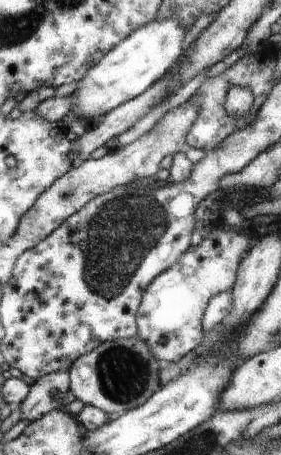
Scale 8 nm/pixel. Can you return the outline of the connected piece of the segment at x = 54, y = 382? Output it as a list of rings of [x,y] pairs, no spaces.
[[[69,371],[66,373],[50,373],[40,377],[31,385],[26,399],[20,406],[20,420],[36,421],[44,417],[46,413],[64,408],[70,399]]]

